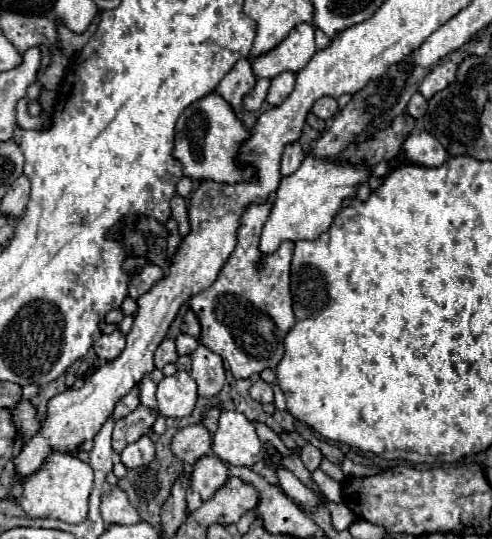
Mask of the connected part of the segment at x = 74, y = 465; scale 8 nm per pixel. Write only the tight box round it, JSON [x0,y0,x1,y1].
[19,453,93,523]

